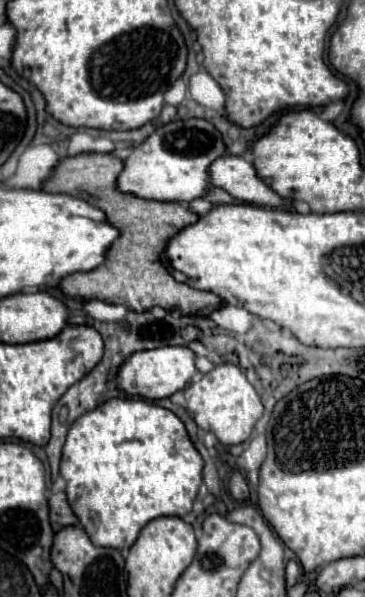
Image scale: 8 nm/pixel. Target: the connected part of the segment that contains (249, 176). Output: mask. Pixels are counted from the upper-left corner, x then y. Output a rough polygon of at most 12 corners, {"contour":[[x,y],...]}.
{"contour":[[243,156],[217,158],[213,186],[247,204],[291,204]]}

